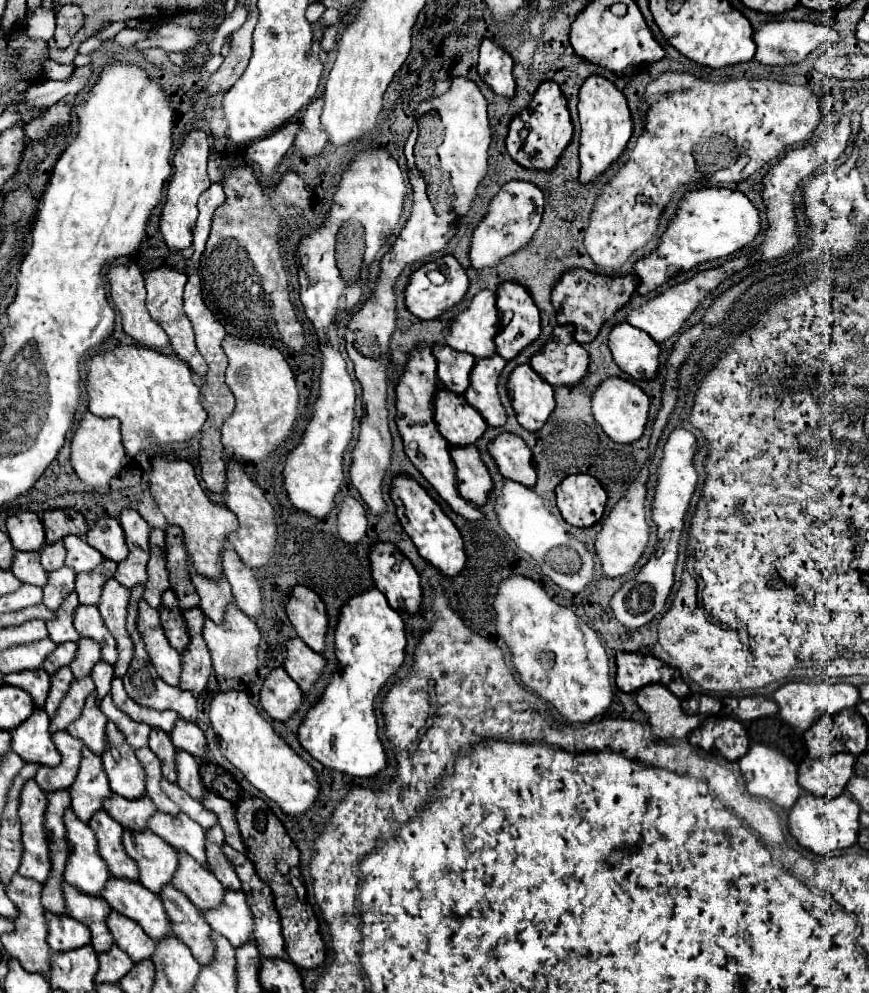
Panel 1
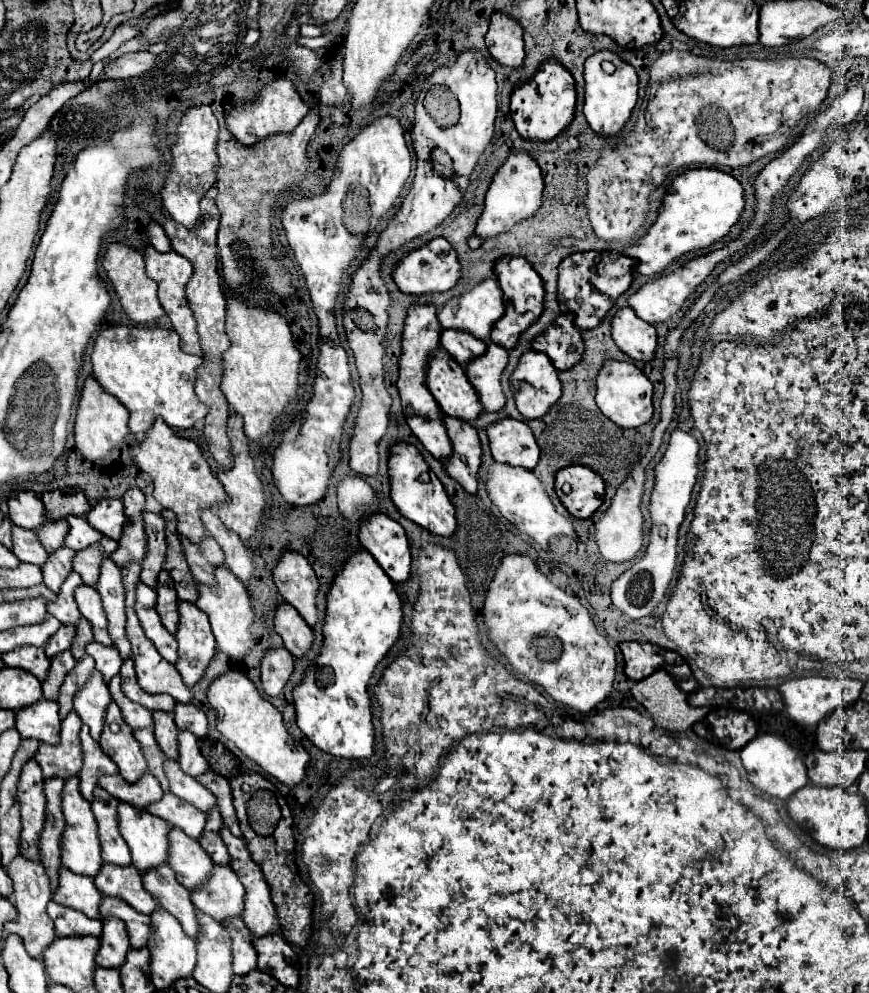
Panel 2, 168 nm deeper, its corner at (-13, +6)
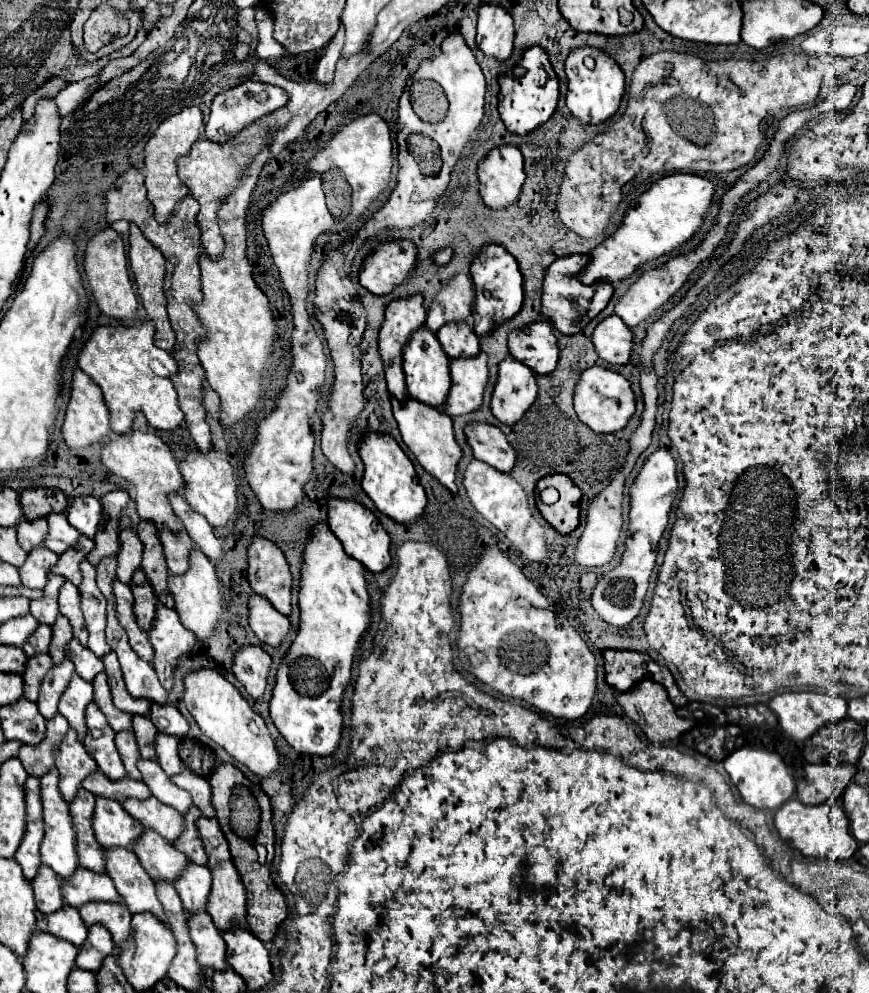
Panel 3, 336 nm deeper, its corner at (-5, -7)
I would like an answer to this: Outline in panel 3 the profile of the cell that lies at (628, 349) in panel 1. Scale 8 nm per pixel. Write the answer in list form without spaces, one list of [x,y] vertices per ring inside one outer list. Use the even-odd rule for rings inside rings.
[[[608,316],[606,320],[602,320],[594,330],[592,342],[602,360],[610,364],[630,362],[634,334],[618,316]]]

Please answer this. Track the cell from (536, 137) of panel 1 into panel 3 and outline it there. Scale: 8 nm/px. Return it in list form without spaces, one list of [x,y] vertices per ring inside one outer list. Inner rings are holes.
[[[532,46],[524,52],[522,60],[514,70],[510,70],[506,76],[500,78],[500,100],[498,110],[500,118],[506,124],[508,132],[512,134],[530,134],[534,128],[540,128],[550,120],[550,116],[556,112],[560,100],[560,84],[558,76],[546,56],[546,52],[538,46]]]

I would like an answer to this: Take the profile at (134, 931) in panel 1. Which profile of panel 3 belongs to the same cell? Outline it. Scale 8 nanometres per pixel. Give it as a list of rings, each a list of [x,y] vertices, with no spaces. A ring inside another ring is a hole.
[[[90,902],[80,908],[80,916],[86,926],[102,924],[110,930],[114,944],[120,948],[128,936],[130,936],[130,920],[132,914],[124,904],[102,904],[102,902]]]

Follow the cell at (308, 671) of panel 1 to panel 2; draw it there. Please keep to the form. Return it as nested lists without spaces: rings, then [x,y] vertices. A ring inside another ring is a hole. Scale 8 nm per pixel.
[[[282,603],[282,607],[276,609],[274,629],[284,639],[284,647],[294,657],[302,657],[308,653],[312,645],[312,629],[290,603]]]

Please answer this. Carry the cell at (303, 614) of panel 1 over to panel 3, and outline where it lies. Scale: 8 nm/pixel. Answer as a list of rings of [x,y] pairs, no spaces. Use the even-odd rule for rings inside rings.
[[[254,538],[252,544],[248,546],[248,556],[250,556],[248,580],[252,590],[258,596],[268,598],[280,614],[290,616],[292,614],[292,574],[280,548],[274,546],[270,540]]]

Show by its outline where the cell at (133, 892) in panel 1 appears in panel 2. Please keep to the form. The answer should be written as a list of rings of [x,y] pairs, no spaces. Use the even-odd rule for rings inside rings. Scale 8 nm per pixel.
[[[104,863],[94,877],[94,885],[102,895],[120,897],[140,913],[150,915],[158,907],[156,899],[142,887],[142,875],[134,865],[120,867]]]

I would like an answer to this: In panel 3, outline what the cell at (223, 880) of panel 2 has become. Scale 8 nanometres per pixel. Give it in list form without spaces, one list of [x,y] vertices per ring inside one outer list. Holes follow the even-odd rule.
[[[188,864],[184,874],[174,882],[174,888],[188,914],[206,910],[210,888],[212,888],[212,874],[206,866]]]

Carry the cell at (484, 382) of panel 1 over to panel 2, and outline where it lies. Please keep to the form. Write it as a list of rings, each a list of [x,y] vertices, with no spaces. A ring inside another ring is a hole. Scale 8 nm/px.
[[[490,343],[486,353],[472,359],[466,365],[466,375],[478,393],[484,411],[498,411],[504,407],[504,393],[500,387],[500,375],[508,363],[508,351]]]

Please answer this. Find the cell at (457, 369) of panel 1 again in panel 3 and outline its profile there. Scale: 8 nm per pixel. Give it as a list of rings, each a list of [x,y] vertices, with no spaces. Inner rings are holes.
[[[446,324],[438,330],[436,338],[446,350],[448,358],[474,358],[480,352],[480,340],[468,324]]]

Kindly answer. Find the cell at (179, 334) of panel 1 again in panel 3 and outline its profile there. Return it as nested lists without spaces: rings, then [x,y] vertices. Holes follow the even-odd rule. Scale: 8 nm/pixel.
[[[130,224],[130,264],[132,264],[132,272],[134,272],[134,280],[136,280],[136,288],[138,288],[138,296],[148,312],[148,318],[154,322],[156,326],[156,336],[154,336],[154,342],[158,348],[166,350],[166,352],[172,352],[174,348],[174,330],[170,326],[170,318],[168,318],[168,312],[166,312],[166,306],[168,306],[168,300],[166,300],[166,294],[162,292],[162,284],[164,284],[164,274],[166,274],[166,258],[142,236],[142,232],[136,228],[136,224]]]

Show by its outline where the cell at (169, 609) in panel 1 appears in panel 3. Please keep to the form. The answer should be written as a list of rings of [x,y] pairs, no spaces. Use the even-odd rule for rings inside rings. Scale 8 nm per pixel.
[[[142,570],[134,572],[130,588],[132,588],[132,594],[134,594],[136,622],[142,630],[150,632],[154,616],[156,616],[156,608],[158,608],[158,598],[154,596],[154,590],[150,588],[150,582],[146,580],[146,574]]]

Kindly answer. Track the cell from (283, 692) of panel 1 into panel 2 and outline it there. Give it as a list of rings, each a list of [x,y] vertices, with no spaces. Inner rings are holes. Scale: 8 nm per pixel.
[[[284,647],[264,651],[264,657],[260,661],[260,683],[264,693],[270,697],[280,695],[286,681],[292,675],[292,669],[294,669],[294,659],[290,651],[286,651]]]

